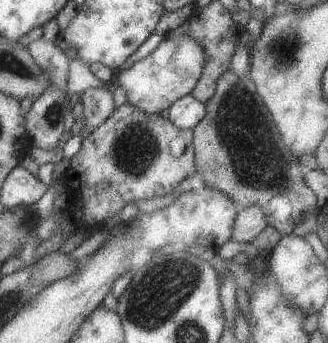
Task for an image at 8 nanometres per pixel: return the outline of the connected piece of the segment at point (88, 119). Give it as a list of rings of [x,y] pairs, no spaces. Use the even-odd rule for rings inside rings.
[[[89,88],[81,94],[84,105],[83,125],[89,131],[105,123],[114,112],[112,89]]]

